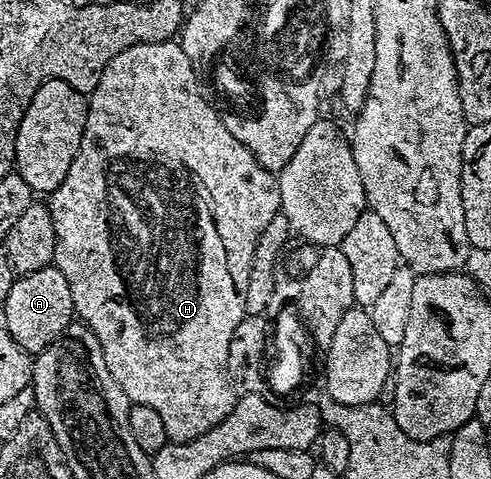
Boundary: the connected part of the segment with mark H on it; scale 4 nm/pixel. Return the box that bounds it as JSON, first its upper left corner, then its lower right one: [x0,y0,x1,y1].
[48,40,282,442]

